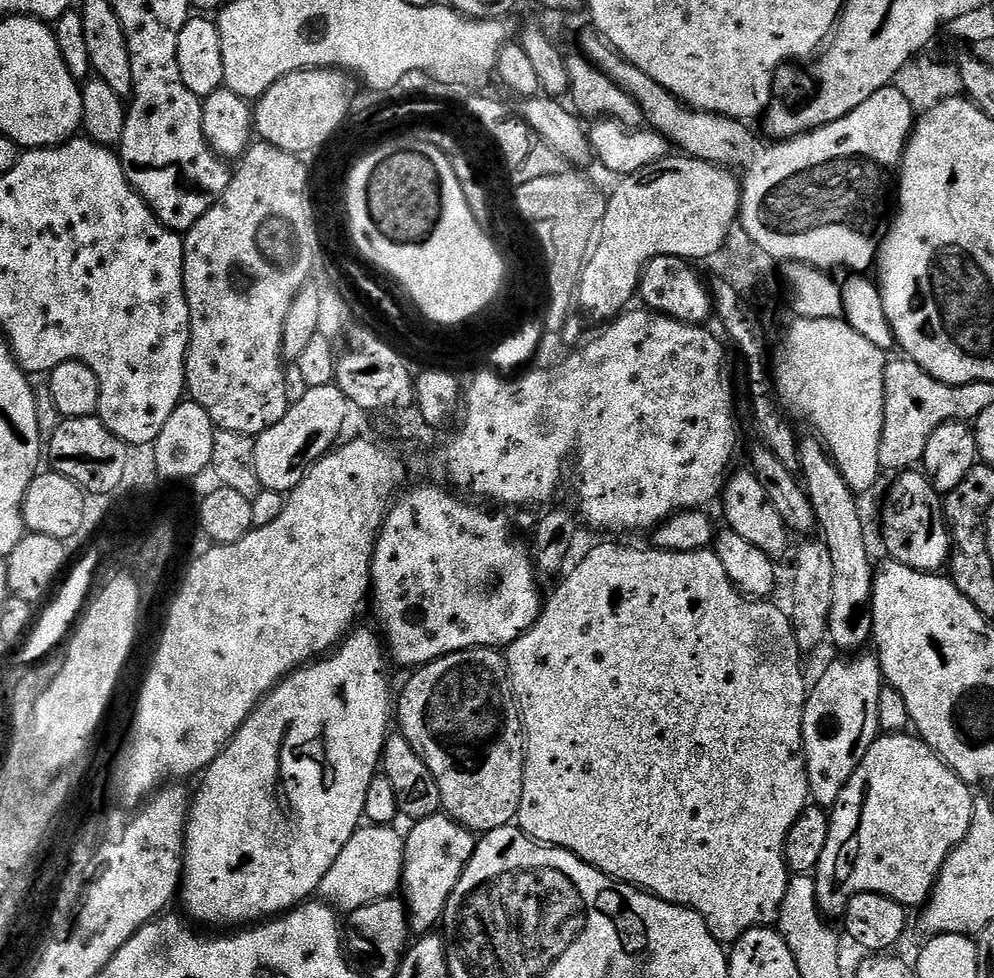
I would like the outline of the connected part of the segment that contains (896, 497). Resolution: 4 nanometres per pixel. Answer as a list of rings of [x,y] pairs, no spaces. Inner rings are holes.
[[[905,470],[895,477],[884,500],[880,528],[884,531],[884,548],[891,559],[919,572],[939,573],[952,555],[952,534],[944,518],[944,502],[932,481],[920,470]]]

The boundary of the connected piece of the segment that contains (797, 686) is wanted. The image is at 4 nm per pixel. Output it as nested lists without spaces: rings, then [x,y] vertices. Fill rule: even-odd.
[[[600,544],[592,548],[584,556],[584,561],[563,577],[564,581],[556,588],[552,597],[547,597],[546,603],[541,607],[540,616],[534,622],[534,626],[521,634],[509,644],[506,649],[508,662],[508,676],[512,680],[512,695],[520,710],[520,718],[524,725],[526,737],[526,751],[524,754],[524,789],[522,790],[522,802],[518,826],[532,840],[538,844],[546,844],[549,848],[561,848],[572,852],[582,862],[594,866],[602,874],[620,881],[622,884],[633,885],[645,892],[650,892],[660,900],[671,904],[680,904],[684,908],[692,908],[706,922],[710,934],[725,946],[735,944],[742,934],[746,934],[752,928],[772,926],[780,919],[780,907],[782,898],[786,898],[786,886],[790,879],[788,863],[786,862],[786,834],[790,834],[790,826],[798,822],[798,814],[802,814],[804,808],[809,807],[810,793],[808,790],[808,763],[804,757],[804,707],[808,701],[809,685],[804,685],[804,668],[800,665],[802,653],[796,641],[796,632],[792,629],[792,621],[788,613],[782,607],[775,608],[760,598],[749,598],[736,589],[730,582],[726,570],[722,570],[722,562],[718,562],[715,551],[703,552],[670,552],[667,550],[651,550],[643,552],[640,548],[619,548],[616,544]]]

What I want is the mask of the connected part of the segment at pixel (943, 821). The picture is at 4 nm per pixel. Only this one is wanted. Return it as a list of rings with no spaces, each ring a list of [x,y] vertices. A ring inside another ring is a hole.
[[[903,731],[877,736],[831,809],[830,838],[826,838],[822,862],[818,862],[814,873],[818,902],[825,917],[843,917],[848,900],[867,892],[889,896],[909,910],[927,905],[946,858],[964,841],[970,830],[974,811],[973,789],[919,735],[908,735]]]

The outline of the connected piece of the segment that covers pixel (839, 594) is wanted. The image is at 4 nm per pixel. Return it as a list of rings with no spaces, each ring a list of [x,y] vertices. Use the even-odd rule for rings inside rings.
[[[801,439],[799,450],[800,471],[805,492],[814,506],[819,535],[830,550],[834,561],[834,606],[830,606],[828,634],[831,643],[841,648],[841,653],[852,654],[864,643],[873,639],[872,635],[872,581],[874,563],[868,553],[868,540],[864,537],[864,516],[860,513],[857,493],[840,473],[840,467],[832,459],[823,440]]]

